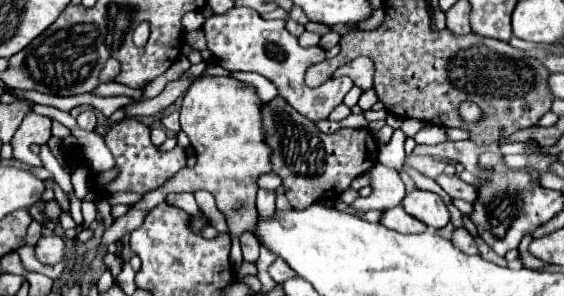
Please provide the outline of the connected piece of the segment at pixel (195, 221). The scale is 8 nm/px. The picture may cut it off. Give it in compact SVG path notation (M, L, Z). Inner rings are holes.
M200 209L198 215L190 215L190 221L192 221L190 229L194 229L194 233L200 233L206 225L210 225L210 219L208 219L208 215L202 209Z

